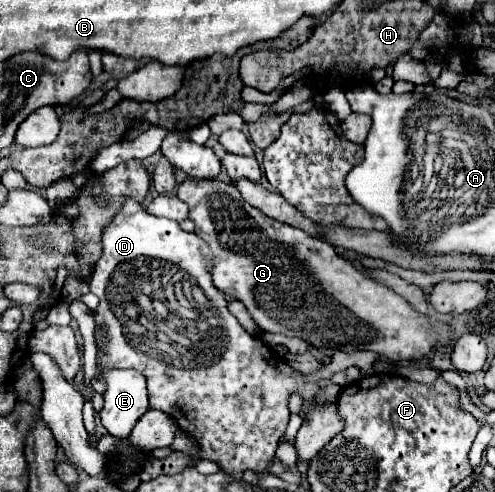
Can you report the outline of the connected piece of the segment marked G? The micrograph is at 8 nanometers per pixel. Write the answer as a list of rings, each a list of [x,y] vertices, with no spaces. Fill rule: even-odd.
[[[186,180],[178,186],[178,198],[190,206],[190,220],[196,222],[194,232],[212,250],[214,286],[240,300],[264,332],[298,336],[316,348],[372,350],[390,362],[420,360],[436,346],[448,346],[456,340],[448,324],[420,314],[408,300],[366,278],[352,262],[338,256],[328,242],[312,238],[304,230],[278,222],[250,206],[234,184]],[[358,280],[360,310],[356,304]]]

